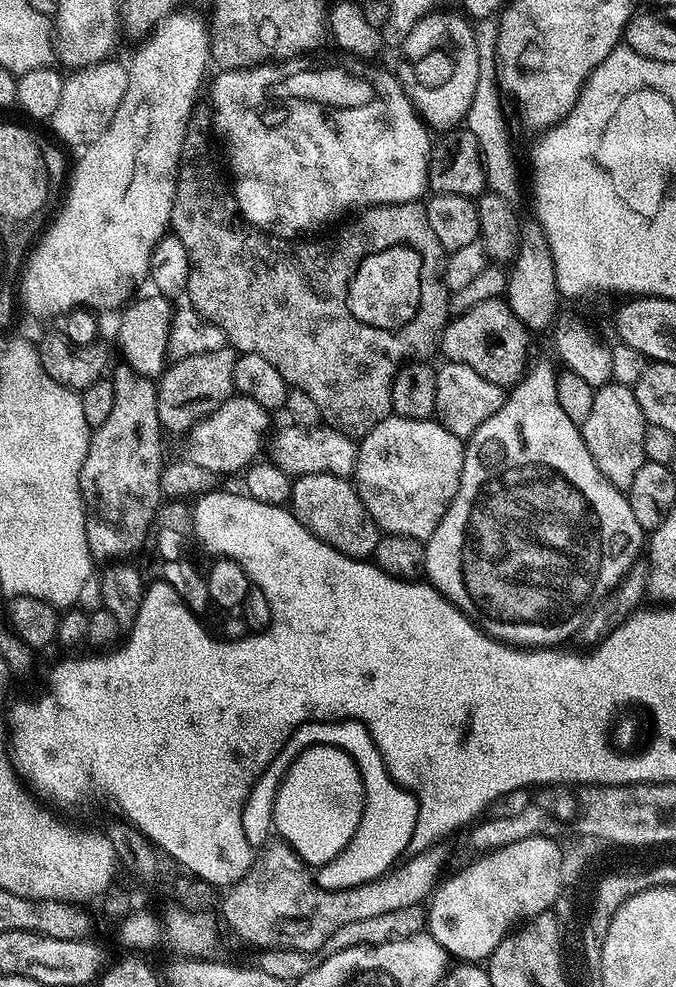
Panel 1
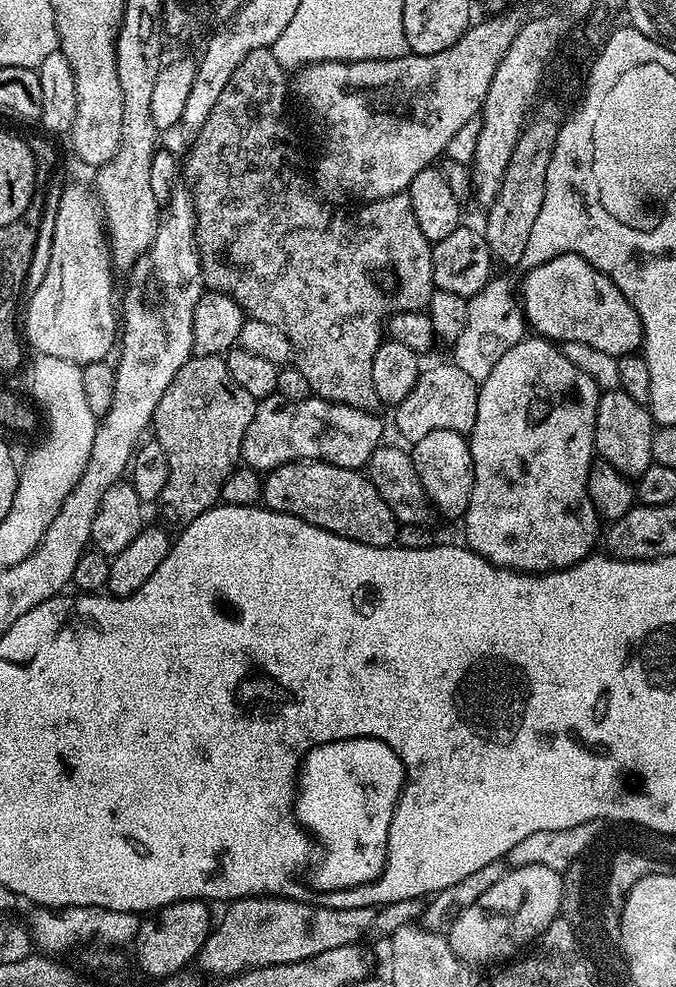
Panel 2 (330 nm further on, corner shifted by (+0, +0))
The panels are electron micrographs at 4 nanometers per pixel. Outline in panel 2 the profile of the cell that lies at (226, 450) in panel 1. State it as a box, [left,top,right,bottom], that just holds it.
[240,394,384,474]

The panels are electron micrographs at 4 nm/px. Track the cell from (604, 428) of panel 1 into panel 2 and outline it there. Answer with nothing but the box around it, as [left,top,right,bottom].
[594,390,654,476]

